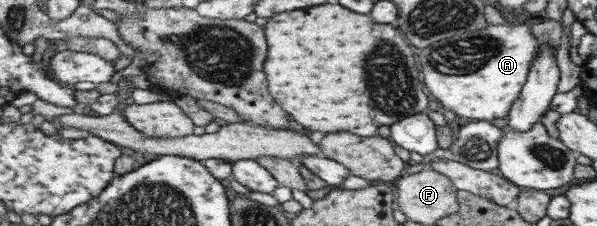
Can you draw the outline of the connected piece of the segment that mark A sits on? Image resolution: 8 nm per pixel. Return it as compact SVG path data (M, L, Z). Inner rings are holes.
M524 23L508 25L492 25L479 31L467 32L463 35L448 37L446 40L436 41L434 46L434 66L430 60L430 47L417 50L420 54L420 64L424 74L424 82L445 109L449 109L458 116L470 118L472 121L490 121L494 118L505 118L506 112L511 110L510 104L519 98L523 84L527 82L528 70L536 54L538 42L530 36Z

